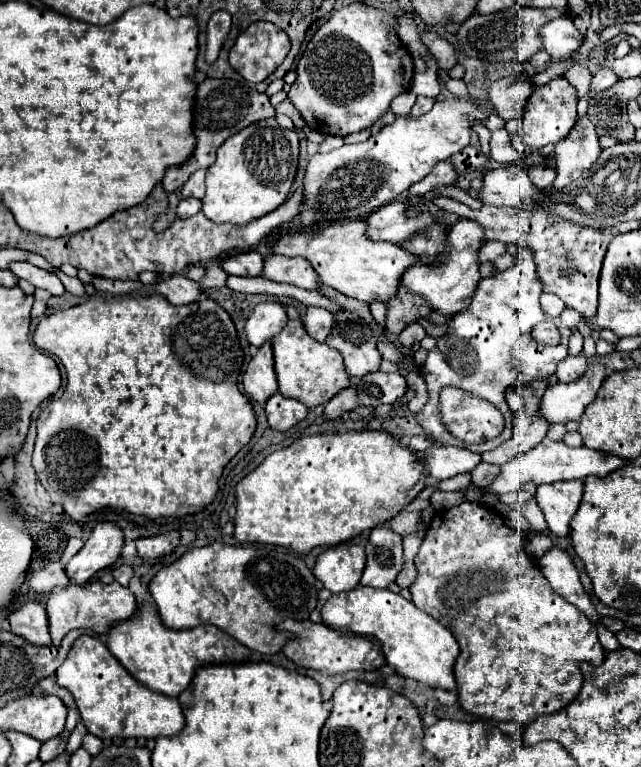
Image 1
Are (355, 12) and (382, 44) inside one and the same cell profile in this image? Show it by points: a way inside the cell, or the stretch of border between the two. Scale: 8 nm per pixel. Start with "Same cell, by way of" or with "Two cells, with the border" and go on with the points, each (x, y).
Same cell, by way of (359, 35)

